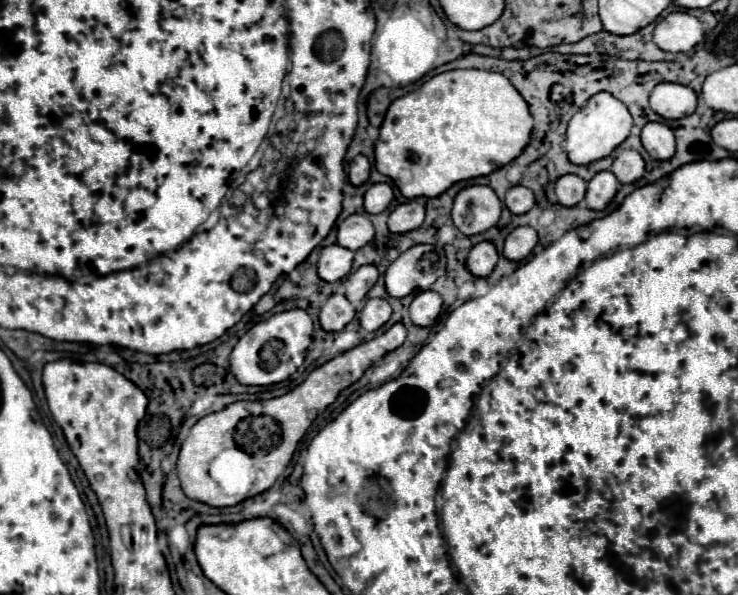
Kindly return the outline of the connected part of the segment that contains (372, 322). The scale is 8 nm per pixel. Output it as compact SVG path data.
M369 299L359 313L359 323L365 331L377 331L391 317L391 305L385 299Z

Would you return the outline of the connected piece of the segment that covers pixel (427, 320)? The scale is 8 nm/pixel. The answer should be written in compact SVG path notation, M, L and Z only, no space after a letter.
M419 291L415 295L415 299L411 301L409 307L409 315L411 315L411 323L419 325L419 327L429 327L437 321L442 311L443 299L439 293L435 291Z

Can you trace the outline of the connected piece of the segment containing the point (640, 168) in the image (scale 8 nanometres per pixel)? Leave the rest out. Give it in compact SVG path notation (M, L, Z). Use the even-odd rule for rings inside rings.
M629 149L629 151L623 151L621 155L615 157L613 165L611 165L611 173L621 181L621 183L635 183L643 177L645 173L645 161L643 157Z

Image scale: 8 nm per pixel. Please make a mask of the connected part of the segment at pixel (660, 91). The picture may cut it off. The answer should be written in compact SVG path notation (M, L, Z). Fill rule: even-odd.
M659 83L651 93L651 109L663 119L681 119L695 111L697 95L679 83Z

